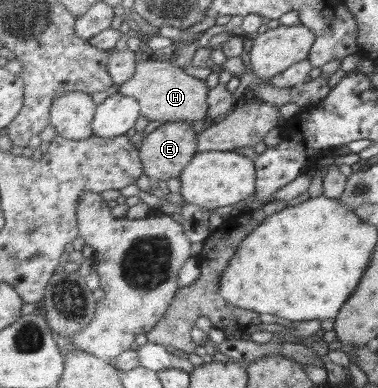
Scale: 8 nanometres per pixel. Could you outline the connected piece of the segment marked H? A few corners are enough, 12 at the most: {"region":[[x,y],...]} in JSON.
{"region":[[140,57],[119,93],[151,121],[209,119],[205,80]]}

